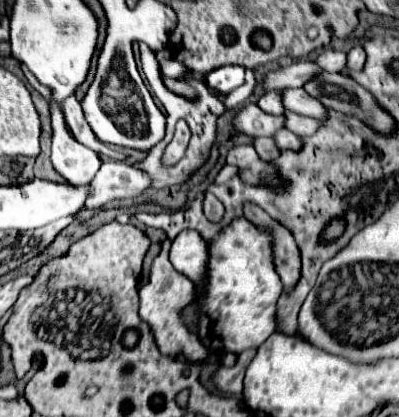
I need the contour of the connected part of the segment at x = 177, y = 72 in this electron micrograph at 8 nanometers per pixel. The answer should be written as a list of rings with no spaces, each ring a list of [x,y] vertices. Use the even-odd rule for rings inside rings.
[[[173,59],[165,61],[161,65],[162,73],[168,77],[179,79],[190,73],[187,67],[178,61]]]

